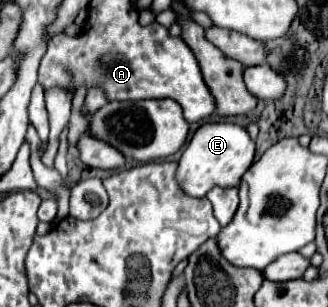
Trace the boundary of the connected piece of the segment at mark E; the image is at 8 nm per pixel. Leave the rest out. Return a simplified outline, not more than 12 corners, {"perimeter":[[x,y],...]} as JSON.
{"perimeter":[[207,122],[179,160],[191,196],[237,188],[253,164],[245,128]]}

